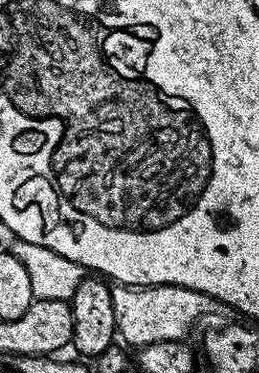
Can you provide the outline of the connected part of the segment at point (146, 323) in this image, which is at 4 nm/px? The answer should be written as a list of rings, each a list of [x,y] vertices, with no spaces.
[[[111,286],[113,316],[118,337],[128,347],[140,348],[159,341],[186,339],[191,329],[217,306],[214,298],[184,286]]]

